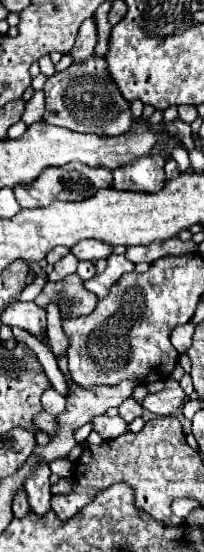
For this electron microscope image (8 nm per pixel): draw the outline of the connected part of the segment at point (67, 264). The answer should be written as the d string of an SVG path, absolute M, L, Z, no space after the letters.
M69 252L67 256L63 256L63 258L55 264L53 272L49 274L49 280L51 280L51 282L59 282L59 280L63 280L65 276L75 274L75 270L77 270L77 262L79 262L79 260Z

